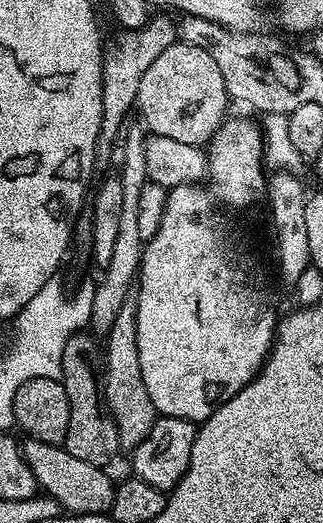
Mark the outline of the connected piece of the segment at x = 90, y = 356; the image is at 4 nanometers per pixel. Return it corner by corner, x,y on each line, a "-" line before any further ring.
81,331
74,334
66,343
66,351
62,351
62,375
60,382
64,384
66,399
70,403
70,423
66,427
63,448
74,459
82,459
91,465
108,467
115,459
116,453
121,452
120,440
118,439
118,427
112,418
112,412
108,410
108,403
104,399
102,388
102,345
91,332

